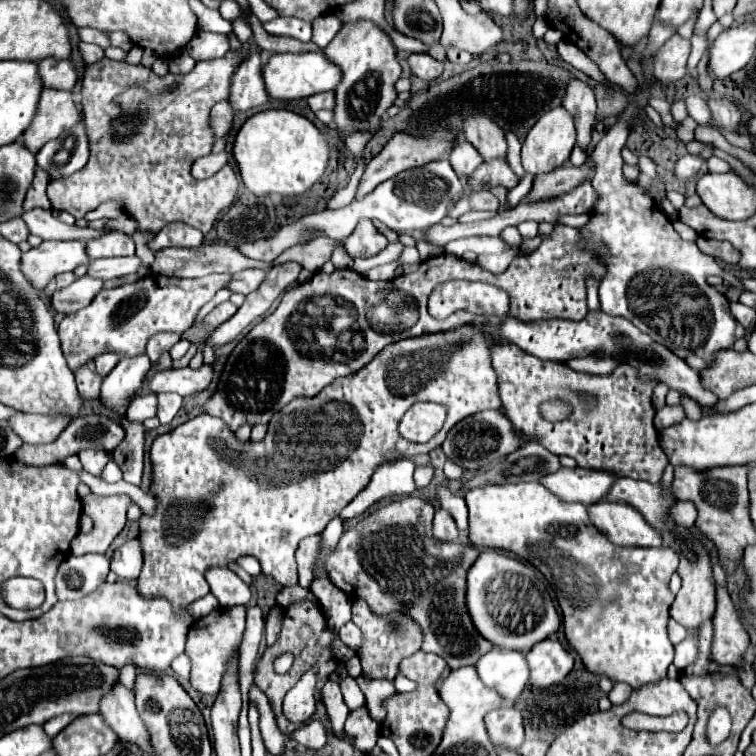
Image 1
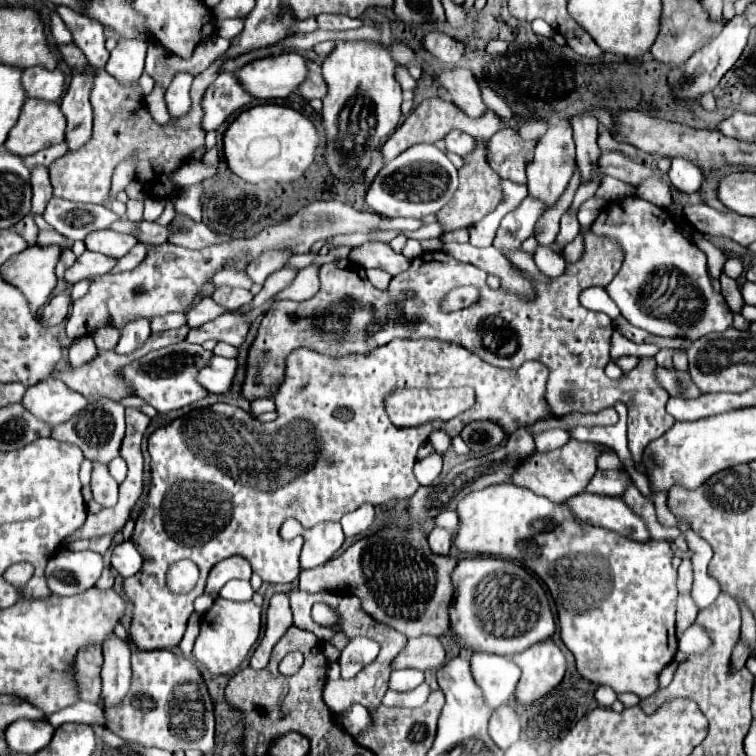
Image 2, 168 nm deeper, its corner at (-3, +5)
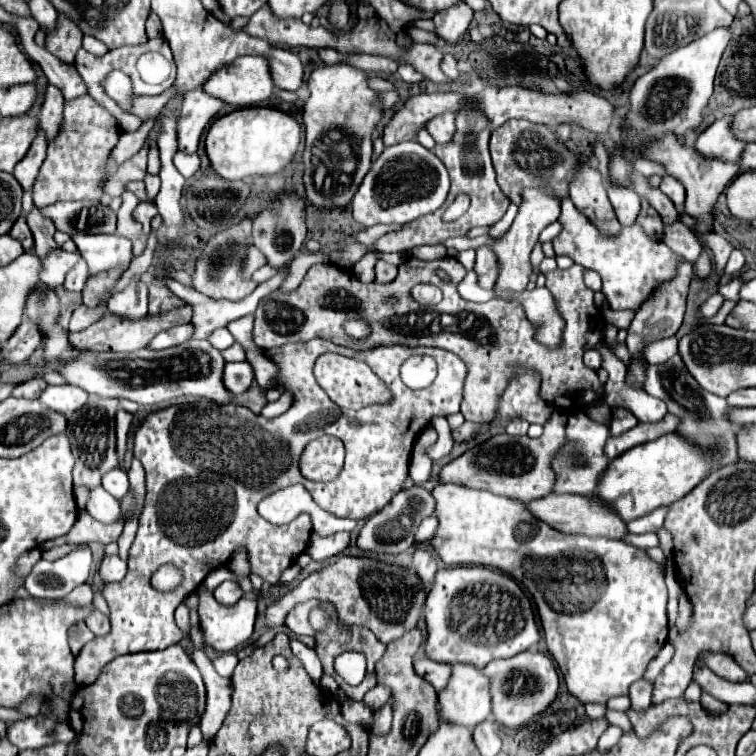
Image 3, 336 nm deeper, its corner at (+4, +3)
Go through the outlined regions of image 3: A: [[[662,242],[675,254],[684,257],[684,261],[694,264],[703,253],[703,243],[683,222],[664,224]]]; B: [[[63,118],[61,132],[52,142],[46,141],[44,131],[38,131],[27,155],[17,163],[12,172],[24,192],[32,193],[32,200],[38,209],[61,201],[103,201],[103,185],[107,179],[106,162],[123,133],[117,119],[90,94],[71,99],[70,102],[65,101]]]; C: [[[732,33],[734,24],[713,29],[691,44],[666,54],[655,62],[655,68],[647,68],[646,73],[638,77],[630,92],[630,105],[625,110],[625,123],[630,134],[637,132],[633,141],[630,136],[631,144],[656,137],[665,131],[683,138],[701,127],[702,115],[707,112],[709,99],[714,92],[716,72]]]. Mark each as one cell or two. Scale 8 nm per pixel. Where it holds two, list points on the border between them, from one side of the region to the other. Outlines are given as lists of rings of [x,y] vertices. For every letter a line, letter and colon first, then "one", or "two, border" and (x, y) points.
A: one
B: two, border (48, 143), (44, 160), (38, 169), (36, 179), (32, 185), (32, 193)
C: one

